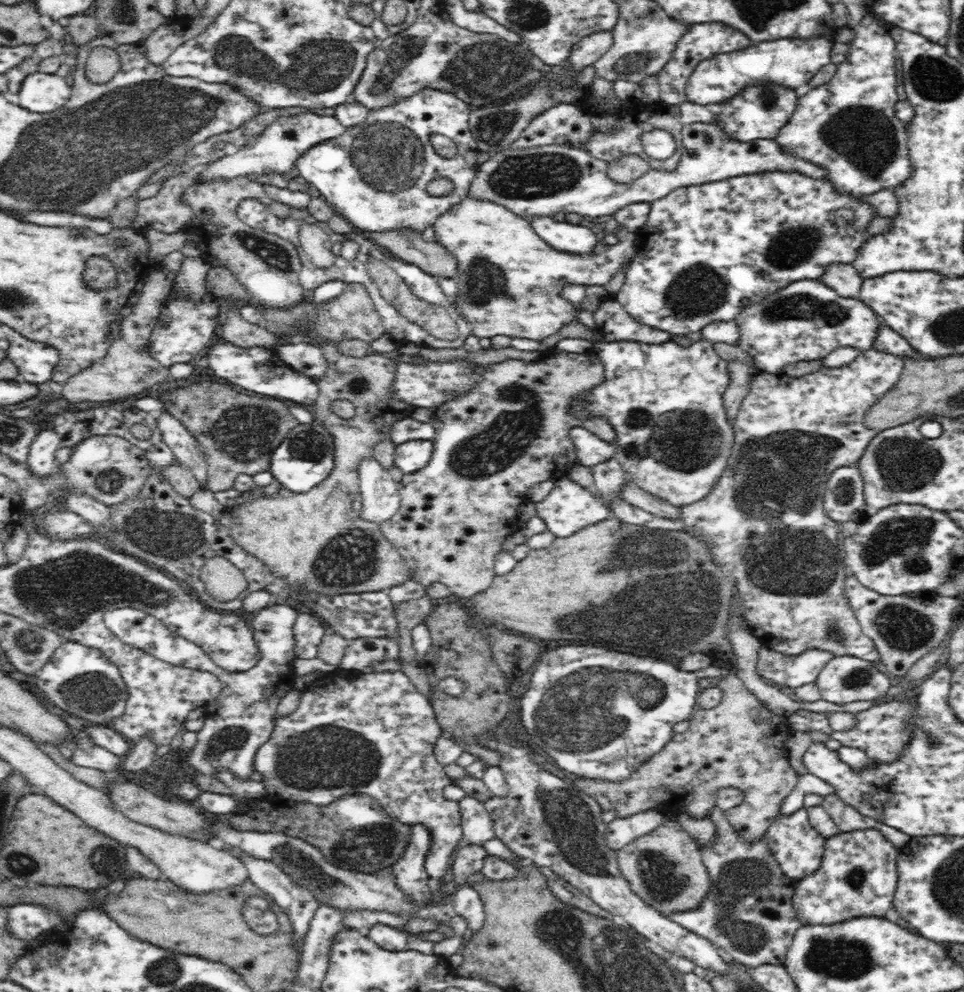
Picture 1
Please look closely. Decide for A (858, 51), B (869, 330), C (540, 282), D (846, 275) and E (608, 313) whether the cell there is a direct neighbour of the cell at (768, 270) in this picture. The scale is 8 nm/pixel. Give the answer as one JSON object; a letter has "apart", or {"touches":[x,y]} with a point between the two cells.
{"A":{"touches":[837,192]},"B":{"touches":[774,292]},"C":{"touches":[634,249]},"D":{"touches":[831,263]},"E":{"touches":[639,321]}}

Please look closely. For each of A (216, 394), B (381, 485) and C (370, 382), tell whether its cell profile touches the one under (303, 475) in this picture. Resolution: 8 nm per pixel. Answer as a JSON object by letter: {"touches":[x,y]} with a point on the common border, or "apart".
{"A":{"touches":[279,444]},"B":"apart","C":{"touches":[333,460]}}

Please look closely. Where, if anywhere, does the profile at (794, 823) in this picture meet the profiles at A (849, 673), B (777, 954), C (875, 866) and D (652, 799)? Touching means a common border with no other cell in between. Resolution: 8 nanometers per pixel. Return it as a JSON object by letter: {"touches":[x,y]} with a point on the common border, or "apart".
{"A":"apart","B":{"touches":[776,861]},"C":{"touches":[819,864]},"D":{"touches":[770,825]}}

